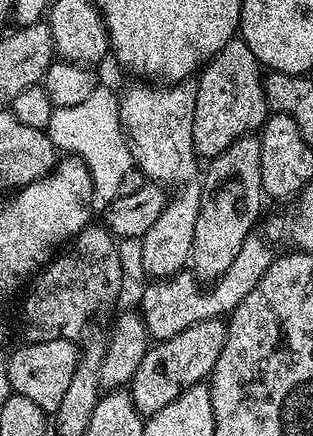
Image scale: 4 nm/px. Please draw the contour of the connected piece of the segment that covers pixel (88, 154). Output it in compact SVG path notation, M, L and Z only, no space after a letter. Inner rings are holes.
M102 85L95 86L91 96L81 104L55 107L46 128L57 150L84 162L93 181L95 196L103 201L118 197L121 178L134 167L130 146L119 121L119 98L116 91L114 93Z

